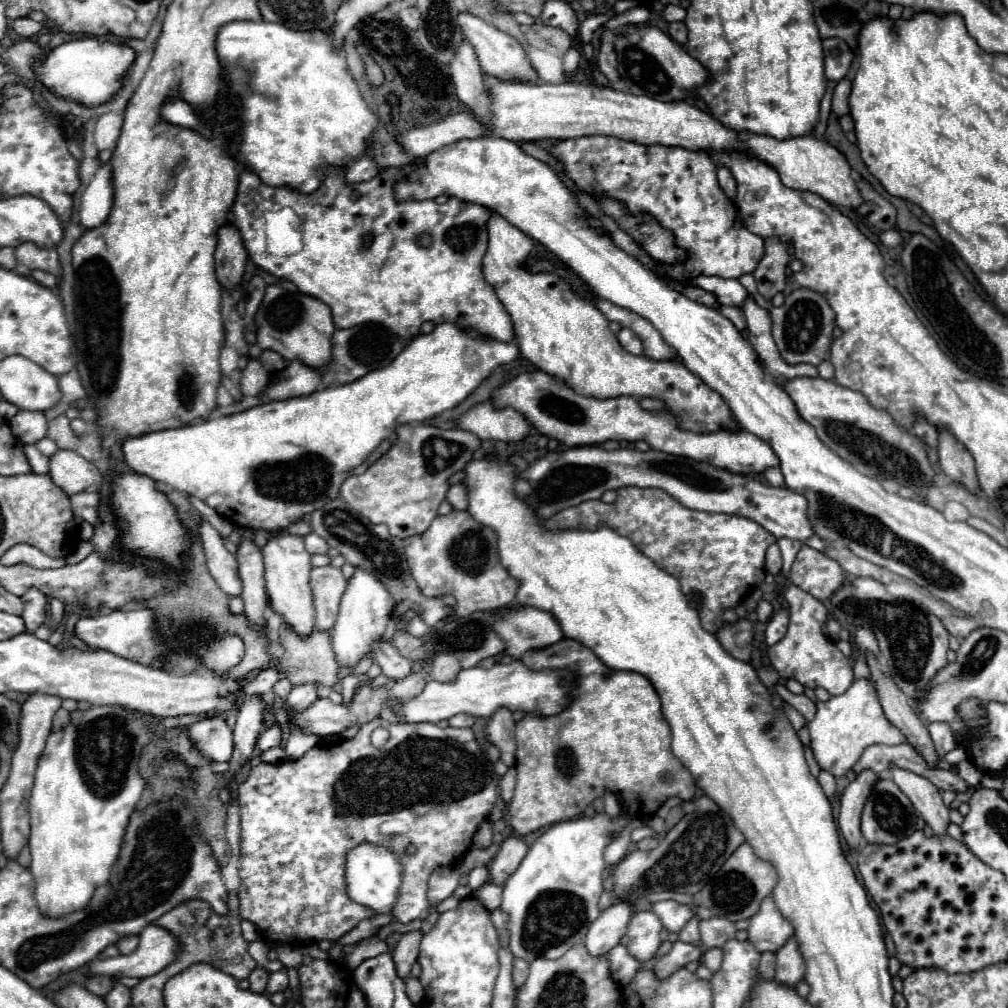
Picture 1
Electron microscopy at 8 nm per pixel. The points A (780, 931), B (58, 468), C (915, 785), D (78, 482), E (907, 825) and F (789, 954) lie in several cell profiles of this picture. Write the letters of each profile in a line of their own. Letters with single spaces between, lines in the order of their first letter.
A
B D
C
E
F

